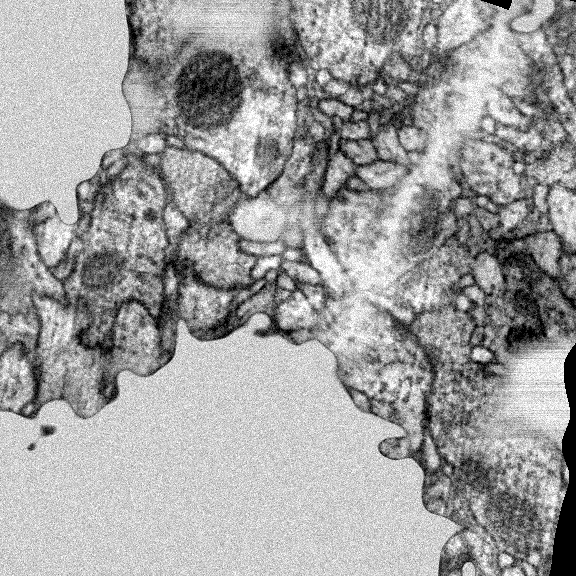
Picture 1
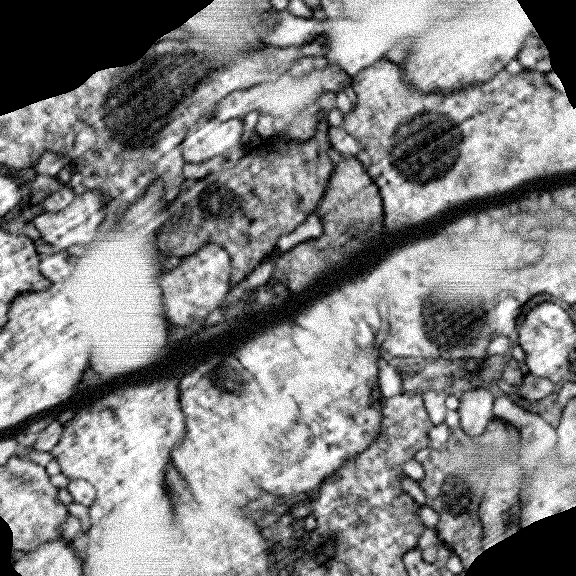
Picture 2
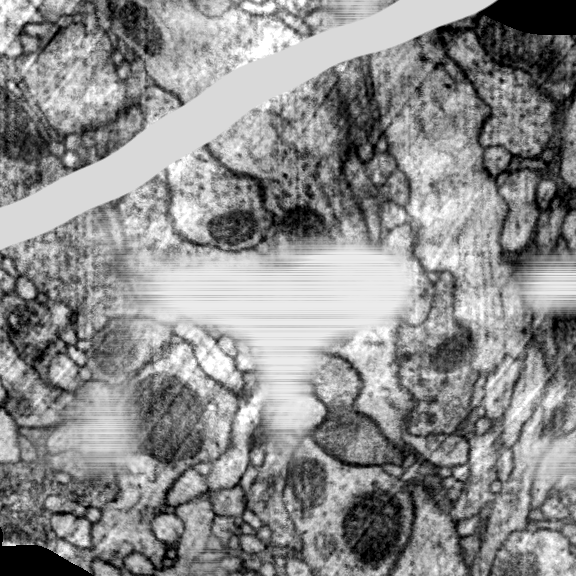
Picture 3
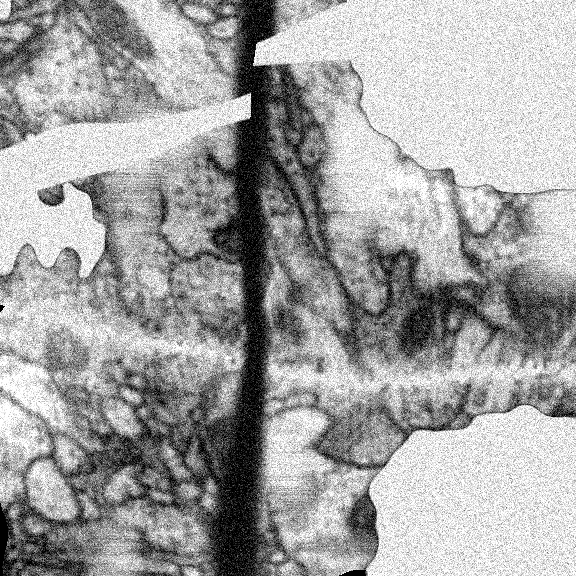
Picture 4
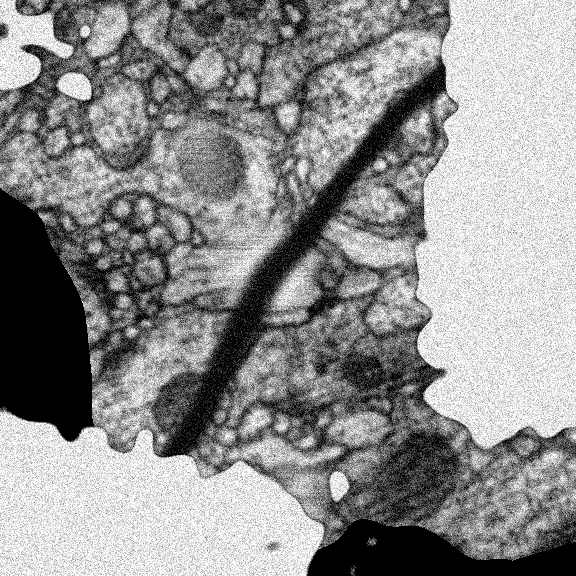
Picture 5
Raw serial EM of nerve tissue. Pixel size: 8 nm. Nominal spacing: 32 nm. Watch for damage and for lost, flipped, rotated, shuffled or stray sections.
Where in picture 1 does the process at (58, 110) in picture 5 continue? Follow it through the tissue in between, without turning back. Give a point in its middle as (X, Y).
(530, 139)

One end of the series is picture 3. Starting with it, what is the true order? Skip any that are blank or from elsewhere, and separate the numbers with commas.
3, 4, 1, 2, 5

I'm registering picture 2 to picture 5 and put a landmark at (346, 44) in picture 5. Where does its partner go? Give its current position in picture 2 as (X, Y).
(353, 469)

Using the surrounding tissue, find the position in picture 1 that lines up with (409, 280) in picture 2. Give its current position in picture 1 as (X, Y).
(350, 246)

